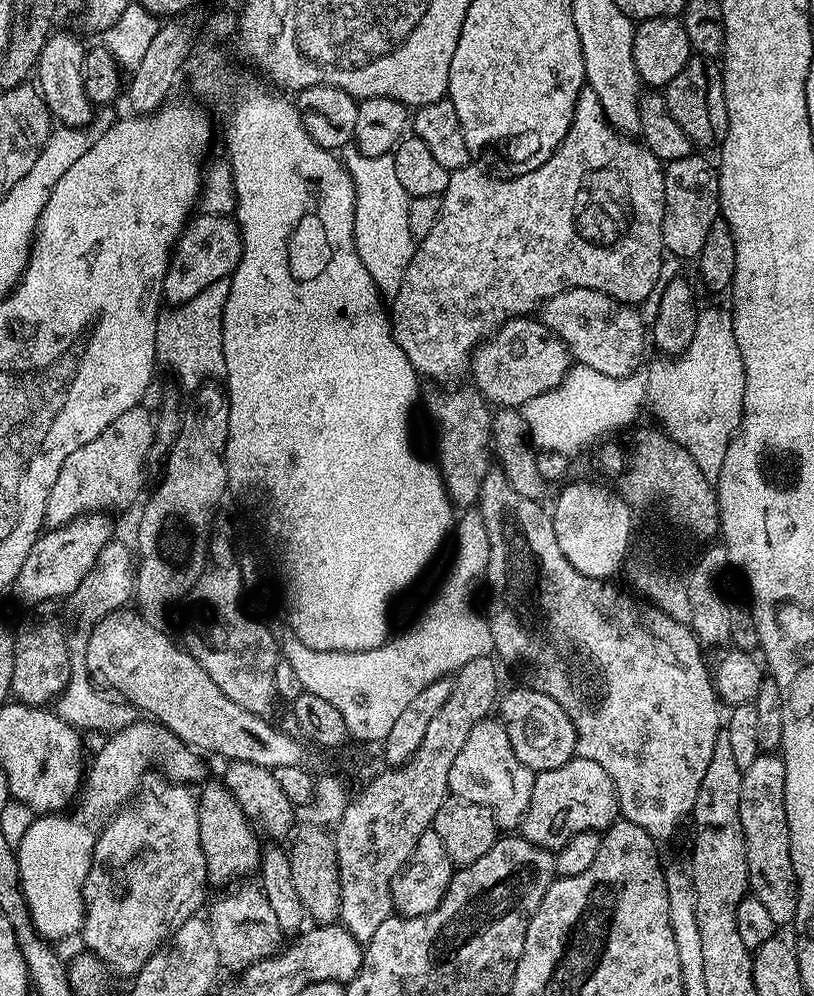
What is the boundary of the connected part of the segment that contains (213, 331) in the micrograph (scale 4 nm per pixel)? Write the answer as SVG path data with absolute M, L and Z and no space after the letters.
M229 279L212 283L200 294L178 307L157 315L155 330L156 359L166 364L187 390L195 390L209 380L221 377L225 370L222 354L222 314L229 296Z

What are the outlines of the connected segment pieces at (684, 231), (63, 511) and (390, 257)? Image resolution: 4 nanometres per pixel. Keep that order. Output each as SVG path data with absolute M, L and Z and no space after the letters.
M693 154L686 158L669 160L663 165L664 189L664 217L662 218L662 242L665 249L673 257L684 256L699 257L702 245L706 242L706 234L710 231L710 225L720 216L720 174L715 163L703 160L699 154Z
M141 406L126 410L126 414L118 414L118 418L114 418L114 422L110 422L98 438L94 438L94 442L78 446L78 450L62 462L62 470L58 470L58 479L50 489L50 498L46 498L45 529L61 528L79 516L107 509L107 504L124 508L141 499L144 463L148 460L148 451L156 436L152 418L153 413Z
M350 143L339 149L338 155L344 161L344 169L348 171L356 187L354 242L358 250L358 258L362 258L362 266L370 270L370 278L374 278L374 286L379 290L381 297L391 302L398 294L398 286L402 282L402 274L406 266L410 266L410 258L416 253L417 241L412 239L410 225L406 219L410 197L402 182L398 182L398 173L394 171L394 158L391 154L386 156L362 154L362 150L358 150L355 143Z

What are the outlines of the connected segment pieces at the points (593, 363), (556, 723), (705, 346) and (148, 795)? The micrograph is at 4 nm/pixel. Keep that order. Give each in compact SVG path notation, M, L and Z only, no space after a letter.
M568 288L539 305L538 319L568 347L577 365L593 368L600 374L627 376L644 352L644 340L646 344L646 320L636 312L639 311L633 305L615 300L605 292Z
M535 686L529 688L516 688L513 692L508 692L499 697L498 719L501 726L506 730L506 738L510 740L510 746L518 762L522 762L533 773L554 770L562 766L567 760L576 756L576 731L574 722L550 698L545 692L541 692Z
M727 307L708 308L698 315L694 338L681 356L656 358L646 371L646 404L656 415L655 423L671 440L678 442L694 458L698 470L715 481L722 470L728 443L744 417L746 374L742 354L732 329L732 313Z
M156 774L145 775L139 789L140 801L137 802L136 808L125 807L116 813L114 819L109 823L108 827L100 833L94 846L94 854L92 855L92 865L86 874L84 882L84 927L82 929L82 937L84 936L83 947L91 952L93 956L97 956L113 973L116 972L120 976L135 977L136 973L142 970L142 966L146 966L146 962L153 954L159 950L160 945L168 939L170 933L175 930L183 920L193 919L197 915L196 912L205 903L204 900L204 884L209 883L208 871L206 870L206 858L202 854L202 842L198 838L198 803L197 797L192 796L187 787L183 784L169 782L167 779L161 778Z

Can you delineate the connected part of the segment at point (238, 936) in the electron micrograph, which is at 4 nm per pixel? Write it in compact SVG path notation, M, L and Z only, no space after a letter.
M240 882L237 884L240 884L237 886L237 888L229 887L227 890L224 890L224 891L229 890L229 892L222 893L221 896L218 897L217 900L214 901L212 905L210 905L211 903L209 903L207 905L207 908L209 907L208 913L206 913L208 927L211 928L212 937L214 938L214 950L216 951L216 957L220 959L220 963L221 965L223 965L225 969L229 968L229 970L232 971L232 974L239 974L243 972L244 969L249 968L249 966L251 966L251 964L253 964L254 962L258 962L259 960L265 960L267 956L276 955L276 953L279 952L282 947L282 941L280 941L280 939L282 939L282 933L280 931L280 927L278 926L278 917L274 914L274 909L272 909L272 907L270 906L270 902L266 902L266 894L260 888L259 883Z

